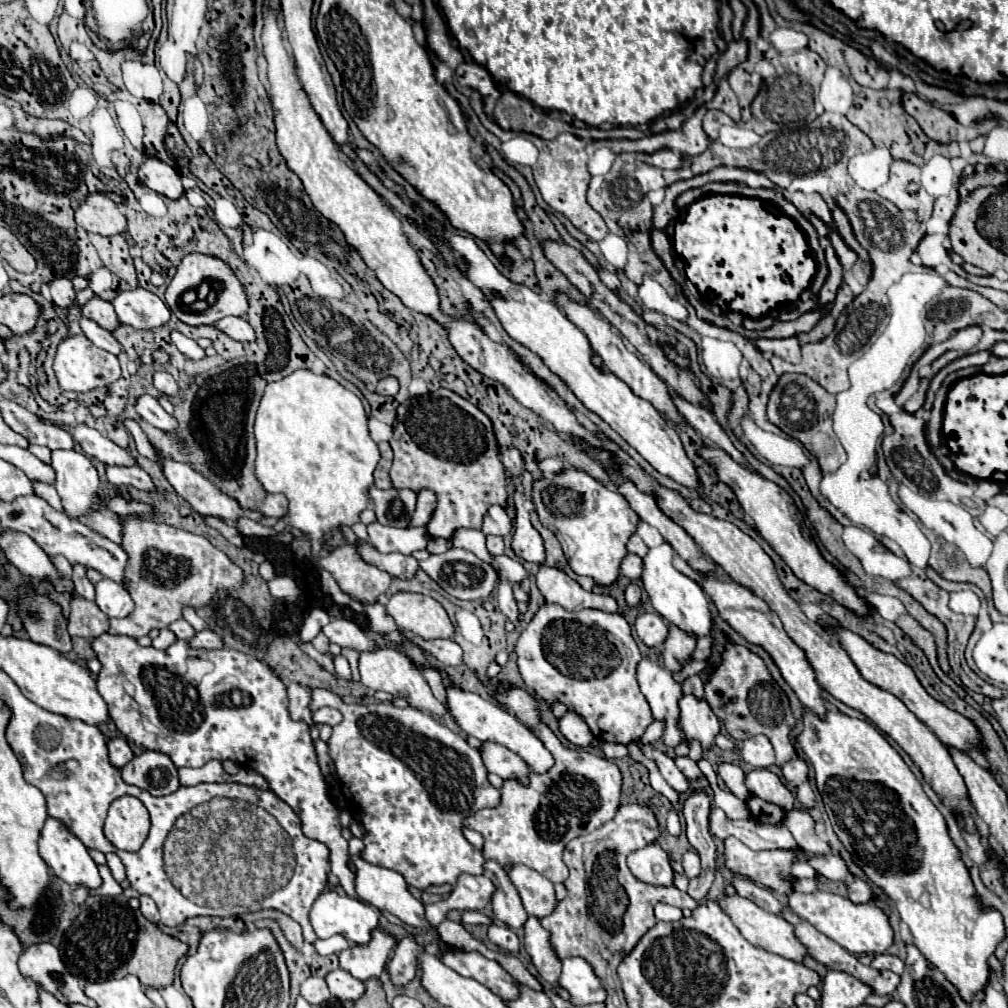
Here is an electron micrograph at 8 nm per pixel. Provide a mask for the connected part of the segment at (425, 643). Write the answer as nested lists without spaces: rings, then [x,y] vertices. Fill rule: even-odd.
[[[415,638],[417,644],[421,644],[429,654],[433,654],[441,664],[445,666],[459,666],[463,650],[453,640],[421,640]]]

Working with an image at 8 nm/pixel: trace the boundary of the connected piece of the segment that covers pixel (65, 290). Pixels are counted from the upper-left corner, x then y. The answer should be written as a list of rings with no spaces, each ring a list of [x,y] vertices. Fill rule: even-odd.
[[[59,278],[59,280],[53,280],[49,284],[51,288],[51,298],[53,298],[53,304],[59,306],[59,308],[69,308],[73,306],[75,302],[75,292],[73,292],[73,286],[67,278]]]

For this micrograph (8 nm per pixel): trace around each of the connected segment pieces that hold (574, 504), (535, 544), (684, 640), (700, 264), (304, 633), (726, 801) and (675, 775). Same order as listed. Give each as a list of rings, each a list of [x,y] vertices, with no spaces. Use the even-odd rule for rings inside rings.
[[[565,470],[557,476],[541,478],[533,486],[533,504],[539,522],[549,528],[563,546],[569,568],[579,576],[589,576],[599,586],[611,586],[619,578],[619,566],[627,556],[627,540],[635,534],[639,516],[615,490],[605,488],[583,470]]]
[[[514,489],[512,500],[516,509],[515,530],[513,530],[513,552],[527,562],[543,564],[545,562],[545,548],[543,548],[543,538],[539,532],[533,528],[530,520],[532,510],[524,503],[524,494]]]
[[[669,626],[669,634],[663,642],[663,662],[671,674],[679,672],[685,664],[691,662],[693,650],[695,650],[695,636],[679,630],[677,626]]]
[[[711,194],[695,200],[691,206],[683,208],[675,220],[673,248],[685,262],[687,278],[703,296],[713,294],[715,304],[723,312],[739,312],[749,318],[761,318],[777,304],[795,302],[817,272],[817,264],[801,228],[787,216],[769,214],[757,198]],[[783,272],[791,276],[791,282],[781,280]]]
[[[321,608],[309,610],[305,620],[303,620],[303,626],[299,630],[299,640],[301,642],[311,642],[323,630],[323,626],[327,626],[329,622],[331,622],[331,618],[325,610],[321,610]]]
[[[717,784],[711,786],[711,788],[715,790],[715,798],[717,798],[715,802],[717,802],[717,806],[725,812],[727,817],[731,819],[750,817],[750,812],[747,810],[745,803],[735,795],[723,792]]]
[[[641,746],[641,748],[643,748],[643,752],[645,752],[645,756],[649,756],[651,760],[655,760],[655,764],[659,766],[663,778],[667,780],[667,784],[669,784],[675,792],[679,792],[679,794],[689,792],[689,780],[687,780],[687,778],[681,774],[681,770],[675,766],[673,758],[665,756],[663,752],[655,750],[653,746]]]

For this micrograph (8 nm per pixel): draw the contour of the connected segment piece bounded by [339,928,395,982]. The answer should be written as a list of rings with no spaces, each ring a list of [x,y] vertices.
[[[377,928],[369,944],[353,946],[339,954],[339,968],[361,982],[369,978],[379,978],[393,948],[395,940],[391,938],[391,934],[385,934],[381,928]]]

